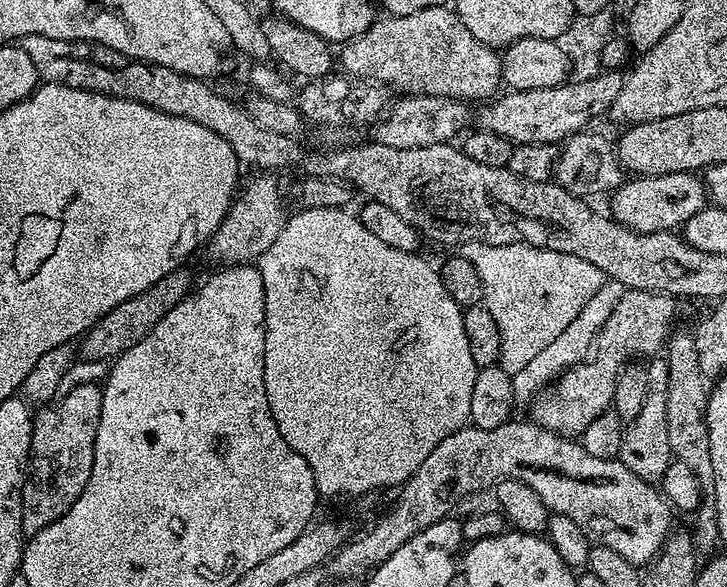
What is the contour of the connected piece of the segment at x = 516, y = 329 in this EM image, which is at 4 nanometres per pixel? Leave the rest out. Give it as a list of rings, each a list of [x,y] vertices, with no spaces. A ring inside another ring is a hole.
[[[482,242],[461,244],[459,255],[465,256],[478,270],[484,283],[484,307],[494,314],[500,335],[498,366],[514,376],[533,357],[537,357],[558,334],[578,316],[582,306],[598,294],[605,275],[594,262],[586,262],[574,254],[535,248],[532,244],[490,246]]]

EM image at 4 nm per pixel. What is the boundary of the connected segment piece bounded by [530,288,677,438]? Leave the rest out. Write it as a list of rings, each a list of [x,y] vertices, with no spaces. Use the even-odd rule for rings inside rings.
[[[634,288],[625,291],[624,296],[614,306],[614,314],[606,318],[602,330],[596,336],[590,355],[583,362],[565,368],[554,382],[543,391],[537,392],[531,401],[531,423],[547,428],[557,436],[579,437],[581,432],[598,418],[598,414],[609,411],[614,398],[614,386],[620,373],[629,364],[641,358],[652,358],[665,347],[673,331],[672,319],[676,316],[677,301],[663,292],[647,292]]]

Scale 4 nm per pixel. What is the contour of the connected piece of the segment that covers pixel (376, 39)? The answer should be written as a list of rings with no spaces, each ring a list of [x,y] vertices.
[[[451,7],[427,8],[409,16],[389,15],[388,20],[377,19],[365,32],[358,34],[339,49],[338,64],[345,73],[360,72],[374,78],[381,86],[397,88],[400,94],[414,96],[441,96],[457,102],[468,100],[487,101],[497,95],[496,87],[501,87],[500,56],[497,49],[478,42],[470,30],[461,22]]]

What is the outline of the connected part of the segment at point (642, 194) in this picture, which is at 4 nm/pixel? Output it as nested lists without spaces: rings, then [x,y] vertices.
[[[675,172],[674,174],[662,174],[661,176],[637,175],[636,180],[621,183],[620,187],[611,193],[612,212],[611,219],[617,224],[623,224],[625,228],[631,228],[634,232],[663,232],[676,230],[688,221],[691,216],[698,214],[710,200],[705,189],[704,181],[694,172]]]

